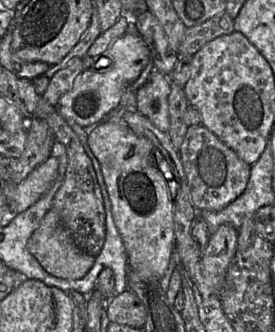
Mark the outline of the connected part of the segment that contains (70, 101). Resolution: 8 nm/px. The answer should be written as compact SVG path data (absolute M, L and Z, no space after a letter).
M125 33L114 41L99 56L109 57L112 64L102 69L84 69L76 78L73 88L65 93L55 106L55 110L69 124L78 124L84 128L95 127L105 116L116 108L124 91L140 76L151 61L151 51L140 34Z

